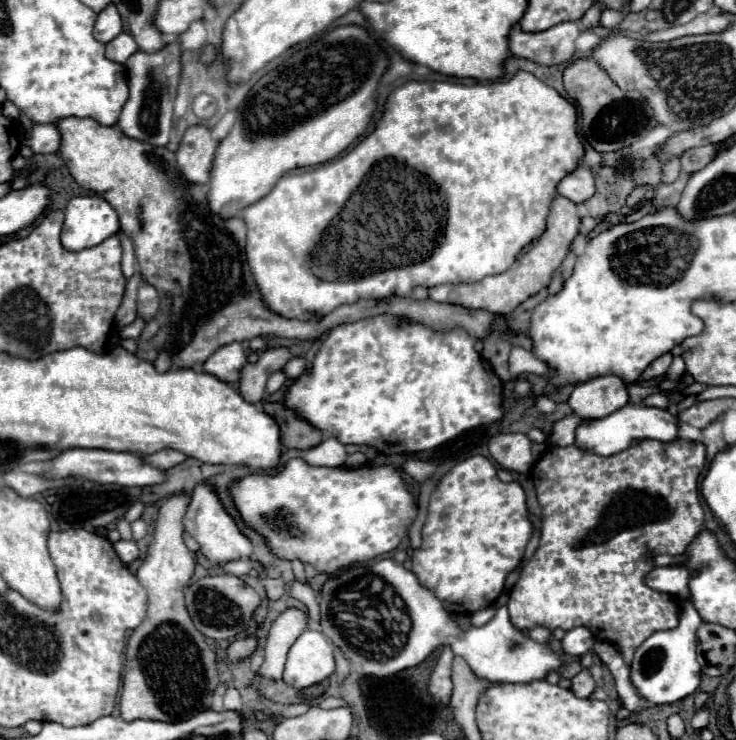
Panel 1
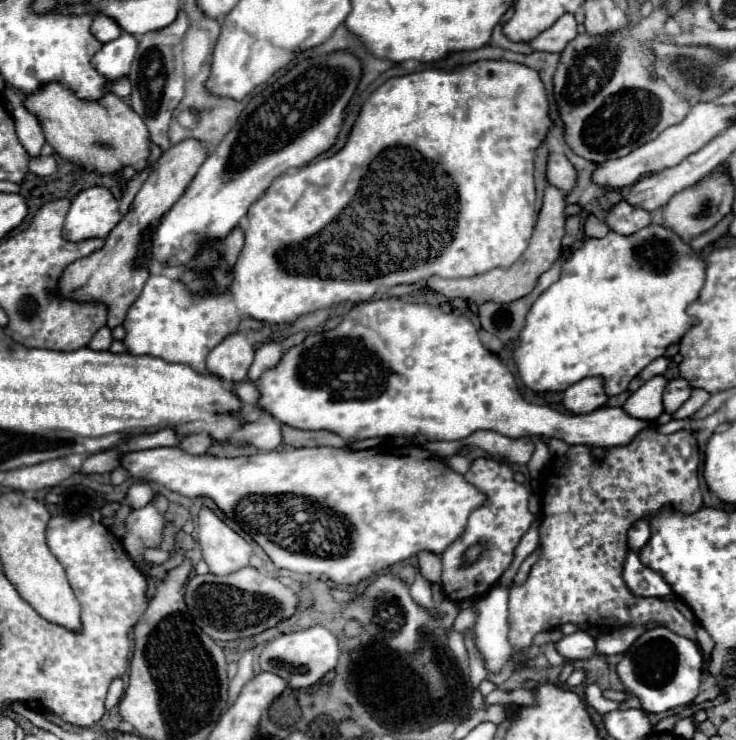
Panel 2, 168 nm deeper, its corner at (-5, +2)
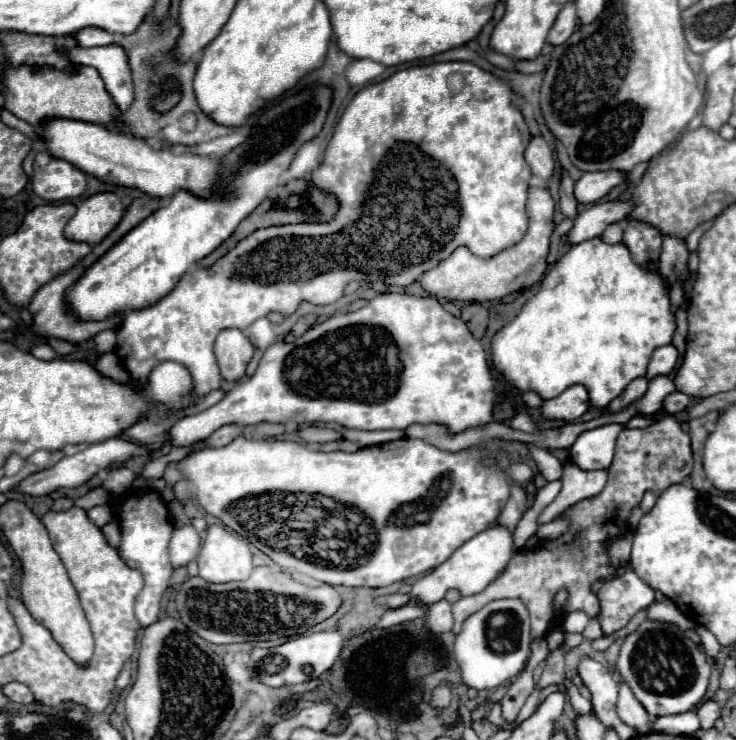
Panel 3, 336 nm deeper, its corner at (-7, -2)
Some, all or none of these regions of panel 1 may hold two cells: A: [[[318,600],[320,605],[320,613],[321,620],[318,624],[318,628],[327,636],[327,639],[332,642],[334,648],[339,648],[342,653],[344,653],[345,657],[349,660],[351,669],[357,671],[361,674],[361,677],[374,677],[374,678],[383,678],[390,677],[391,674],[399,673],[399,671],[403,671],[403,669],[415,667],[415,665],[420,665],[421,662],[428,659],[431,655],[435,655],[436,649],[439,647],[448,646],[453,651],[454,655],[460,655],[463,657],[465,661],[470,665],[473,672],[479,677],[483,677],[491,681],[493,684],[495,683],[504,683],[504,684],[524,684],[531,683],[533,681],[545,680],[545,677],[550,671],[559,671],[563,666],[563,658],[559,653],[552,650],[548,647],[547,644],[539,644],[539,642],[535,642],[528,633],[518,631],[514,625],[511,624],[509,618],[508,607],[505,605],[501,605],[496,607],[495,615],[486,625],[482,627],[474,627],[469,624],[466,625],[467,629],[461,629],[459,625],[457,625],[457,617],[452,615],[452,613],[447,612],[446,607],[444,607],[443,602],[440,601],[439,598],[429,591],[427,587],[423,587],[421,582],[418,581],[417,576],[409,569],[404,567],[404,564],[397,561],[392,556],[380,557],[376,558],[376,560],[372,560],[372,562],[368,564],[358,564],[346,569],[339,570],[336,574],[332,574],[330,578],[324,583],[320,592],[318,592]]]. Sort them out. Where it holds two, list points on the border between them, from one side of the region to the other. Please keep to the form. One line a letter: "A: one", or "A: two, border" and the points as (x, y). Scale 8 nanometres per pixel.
A: one

